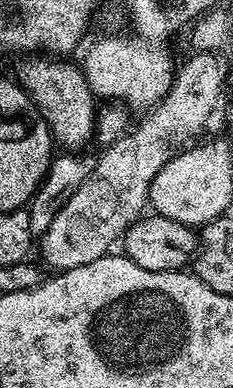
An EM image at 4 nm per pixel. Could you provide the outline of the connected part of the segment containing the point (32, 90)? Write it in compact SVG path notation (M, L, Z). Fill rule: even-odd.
M26 55L18 65L17 80L36 103L42 118L50 129L51 138L66 151L78 151L96 135L96 98L90 89L86 74L70 59L58 55Z

